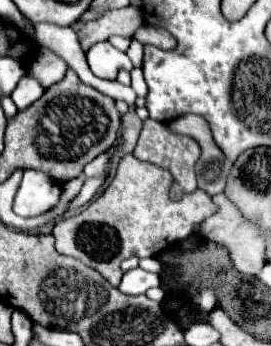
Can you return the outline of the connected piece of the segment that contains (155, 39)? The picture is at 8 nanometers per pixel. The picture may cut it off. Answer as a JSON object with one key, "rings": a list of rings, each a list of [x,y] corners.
{"rings":[[[143,23],[134,34],[134,38],[143,45],[151,44],[163,50],[173,50],[175,48],[175,38],[164,28],[149,26]]]}

